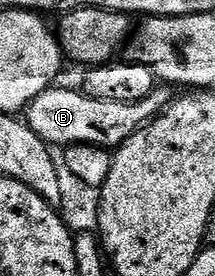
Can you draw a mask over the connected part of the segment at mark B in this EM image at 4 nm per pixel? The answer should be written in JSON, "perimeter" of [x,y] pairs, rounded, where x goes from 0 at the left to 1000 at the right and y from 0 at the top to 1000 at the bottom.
{"perimeter":[[[716,319],[679,355],[642,370],[442,362],[372,322],[265,322],[200,330],[126,391],[126,449],[247,536],[540,536],[628,493],[628,478],[693,453],[716,428],[763,413],[795,370],[781,333],[749,326],[767,319]]]}

